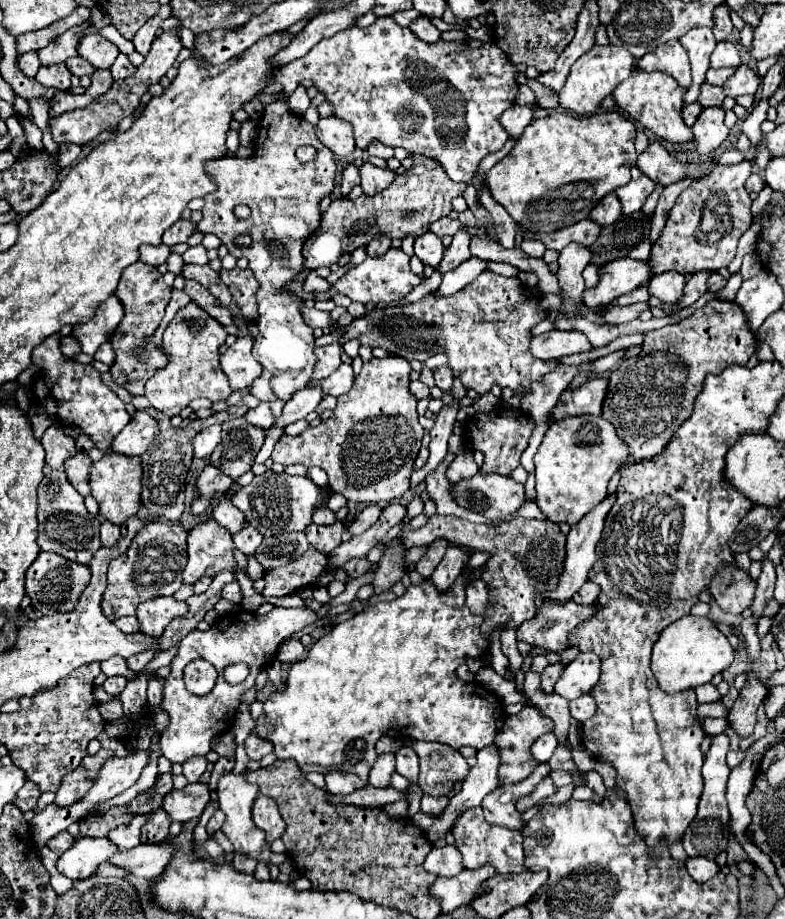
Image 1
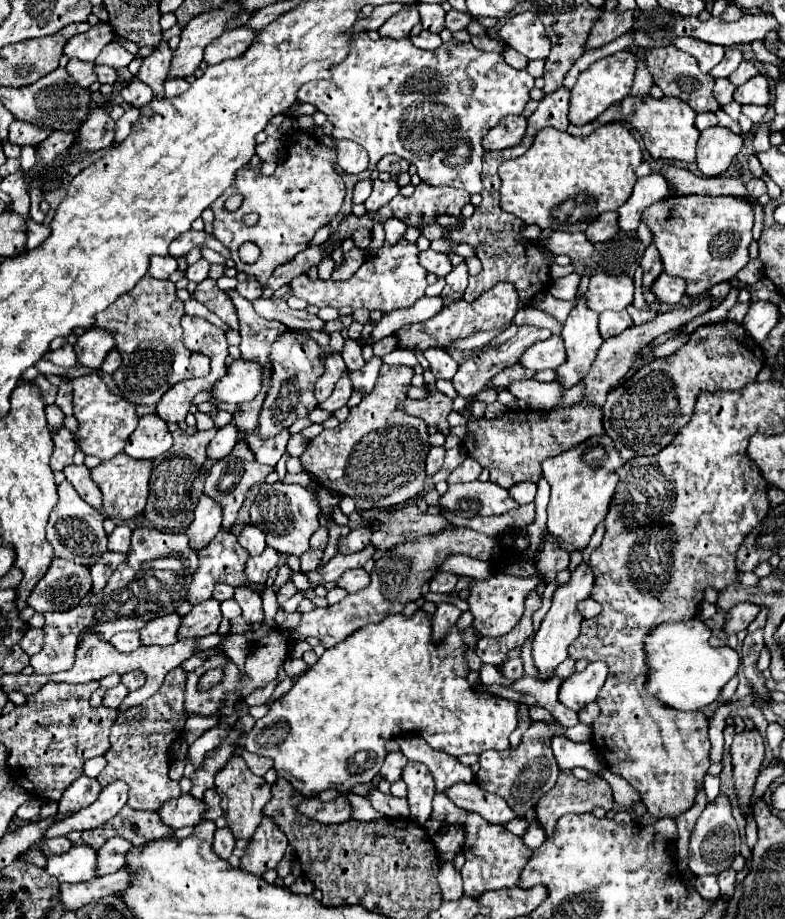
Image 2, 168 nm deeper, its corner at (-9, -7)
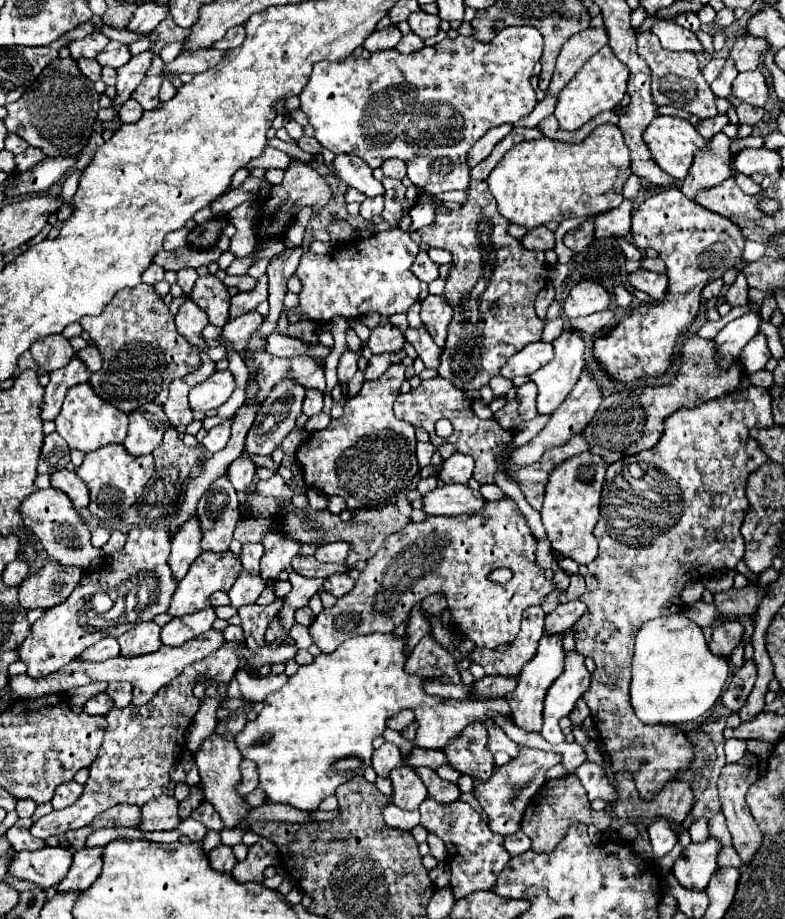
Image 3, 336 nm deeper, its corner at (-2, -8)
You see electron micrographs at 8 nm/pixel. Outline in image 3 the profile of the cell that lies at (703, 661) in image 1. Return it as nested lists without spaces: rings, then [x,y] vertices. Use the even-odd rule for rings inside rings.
[[[683,613],[643,623],[635,637],[631,666],[631,705],[643,723],[681,725],[705,715],[719,699],[729,675],[727,659],[713,655],[701,627]]]

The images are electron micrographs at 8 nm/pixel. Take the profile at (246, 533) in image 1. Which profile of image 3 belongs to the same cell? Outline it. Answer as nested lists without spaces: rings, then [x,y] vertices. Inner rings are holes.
[[[241,571],[235,585],[229,589],[231,605],[239,609],[247,603],[255,603],[257,597],[261,595],[261,591],[265,589],[265,583],[267,581],[261,575],[249,575],[247,571]]]

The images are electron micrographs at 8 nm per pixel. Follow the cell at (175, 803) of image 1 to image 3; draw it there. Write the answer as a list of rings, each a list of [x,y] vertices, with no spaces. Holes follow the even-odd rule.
[[[161,795],[159,799],[151,799],[151,803],[145,803],[141,807],[141,815],[141,831],[167,831],[177,829],[181,823],[181,817],[177,815],[177,799],[169,795]]]

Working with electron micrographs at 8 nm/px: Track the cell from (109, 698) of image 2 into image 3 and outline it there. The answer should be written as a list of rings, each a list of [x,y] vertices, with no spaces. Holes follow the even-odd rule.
[[[99,693],[97,697],[89,699],[89,701],[85,703],[85,707],[83,707],[83,709],[85,709],[89,715],[105,715],[111,707],[113,707],[111,697],[109,697],[107,693]]]

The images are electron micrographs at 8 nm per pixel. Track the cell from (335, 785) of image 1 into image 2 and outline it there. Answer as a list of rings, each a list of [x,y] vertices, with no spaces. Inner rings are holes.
[[[374,788],[368,794],[368,800],[374,806],[374,810],[382,812],[386,818],[408,818],[410,816],[410,808],[408,808],[406,798],[388,796],[388,794],[382,794],[378,788]]]

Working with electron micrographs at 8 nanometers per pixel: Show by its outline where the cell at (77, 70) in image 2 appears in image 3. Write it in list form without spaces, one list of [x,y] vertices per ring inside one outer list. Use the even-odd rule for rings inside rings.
[[[77,59],[77,67],[91,81],[97,81],[101,75],[101,65],[95,59]]]

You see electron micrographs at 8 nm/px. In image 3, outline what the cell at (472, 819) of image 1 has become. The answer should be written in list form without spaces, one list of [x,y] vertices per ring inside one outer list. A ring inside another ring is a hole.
[[[425,799],[419,807],[421,825],[439,835],[447,847],[447,861],[451,865],[451,887],[457,899],[481,889],[493,889],[499,873],[507,867],[511,855],[503,847],[503,837],[489,829],[489,825],[481,819],[481,815],[469,803],[449,803],[441,805],[433,799]]]

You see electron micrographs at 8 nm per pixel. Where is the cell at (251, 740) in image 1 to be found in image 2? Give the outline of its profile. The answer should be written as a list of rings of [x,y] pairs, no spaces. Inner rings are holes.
[[[244,750],[240,756],[246,760],[248,768],[250,768],[250,770],[252,770],[256,776],[262,776],[262,774],[266,774],[266,772],[272,768],[272,762],[270,762],[270,758],[256,756],[256,754],[248,754],[246,750]]]

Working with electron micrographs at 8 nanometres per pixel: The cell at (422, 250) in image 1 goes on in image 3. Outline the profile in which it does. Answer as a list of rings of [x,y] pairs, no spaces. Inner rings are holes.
[[[419,251],[415,263],[411,265],[411,271],[413,271],[421,281],[425,281],[425,283],[431,283],[433,279],[439,277],[439,265],[429,259],[427,251]]]

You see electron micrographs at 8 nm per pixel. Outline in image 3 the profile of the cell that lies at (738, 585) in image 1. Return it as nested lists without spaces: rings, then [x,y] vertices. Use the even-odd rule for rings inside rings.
[[[723,621],[719,627],[713,629],[713,637],[709,641],[709,649],[715,655],[729,657],[731,651],[737,647],[737,643],[743,637],[743,625],[739,621]]]

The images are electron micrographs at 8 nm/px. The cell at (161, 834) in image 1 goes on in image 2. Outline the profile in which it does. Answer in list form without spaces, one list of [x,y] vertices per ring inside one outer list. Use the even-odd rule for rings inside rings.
[[[124,806],[106,824],[82,832],[84,844],[94,846],[94,850],[102,848],[104,842],[112,836],[122,836],[128,842],[132,842],[132,846],[144,846],[152,840],[170,838],[172,830],[160,820],[156,812],[144,812],[144,810],[134,810],[130,806]]]

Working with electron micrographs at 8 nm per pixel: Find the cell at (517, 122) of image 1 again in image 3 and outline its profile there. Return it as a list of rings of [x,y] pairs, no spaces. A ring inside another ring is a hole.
[[[505,123],[505,125],[499,125],[499,127],[495,127],[495,129],[487,131],[487,135],[483,135],[483,137],[471,147],[471,151],[469,151],[469,155],[467,155],[469,167],[475,167],[477,163],[481,163],[481,161],[493,151],[493,147],[495,147],[507,133],[511,133],[511,129],[513,129],[513,125]]]

